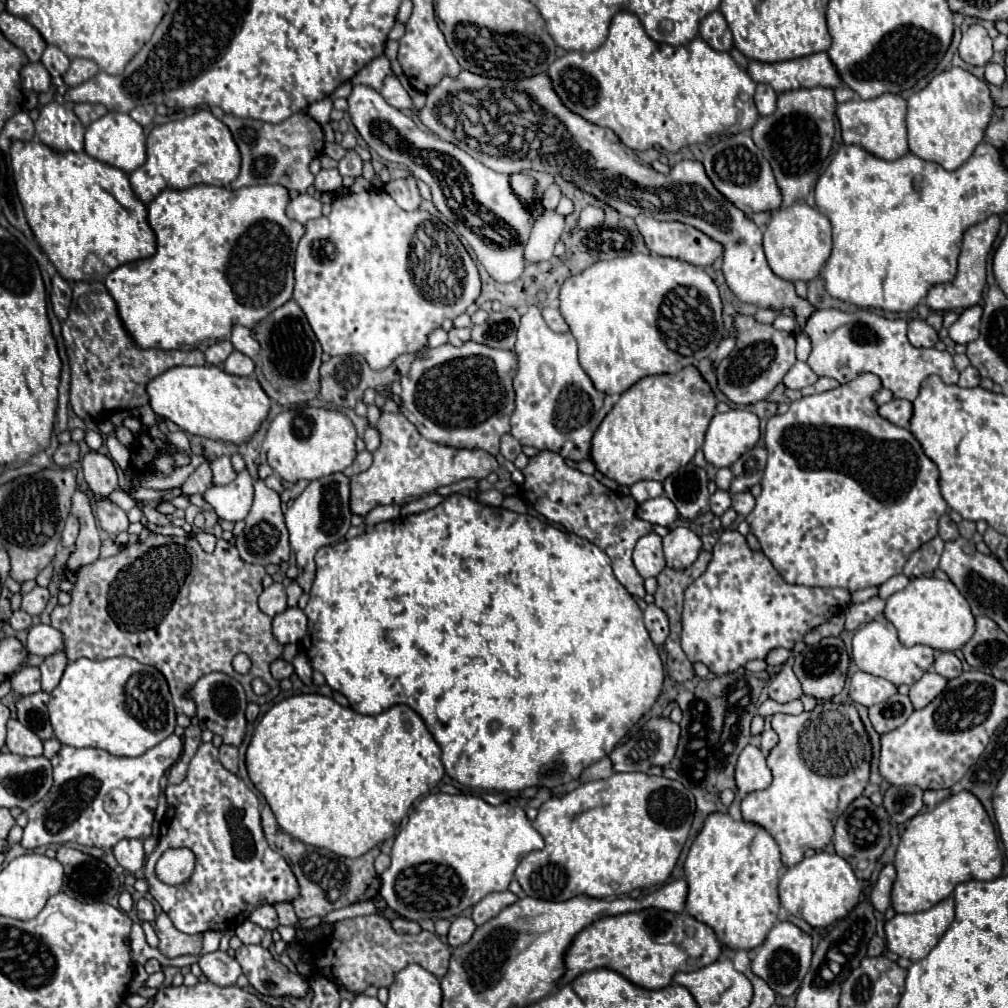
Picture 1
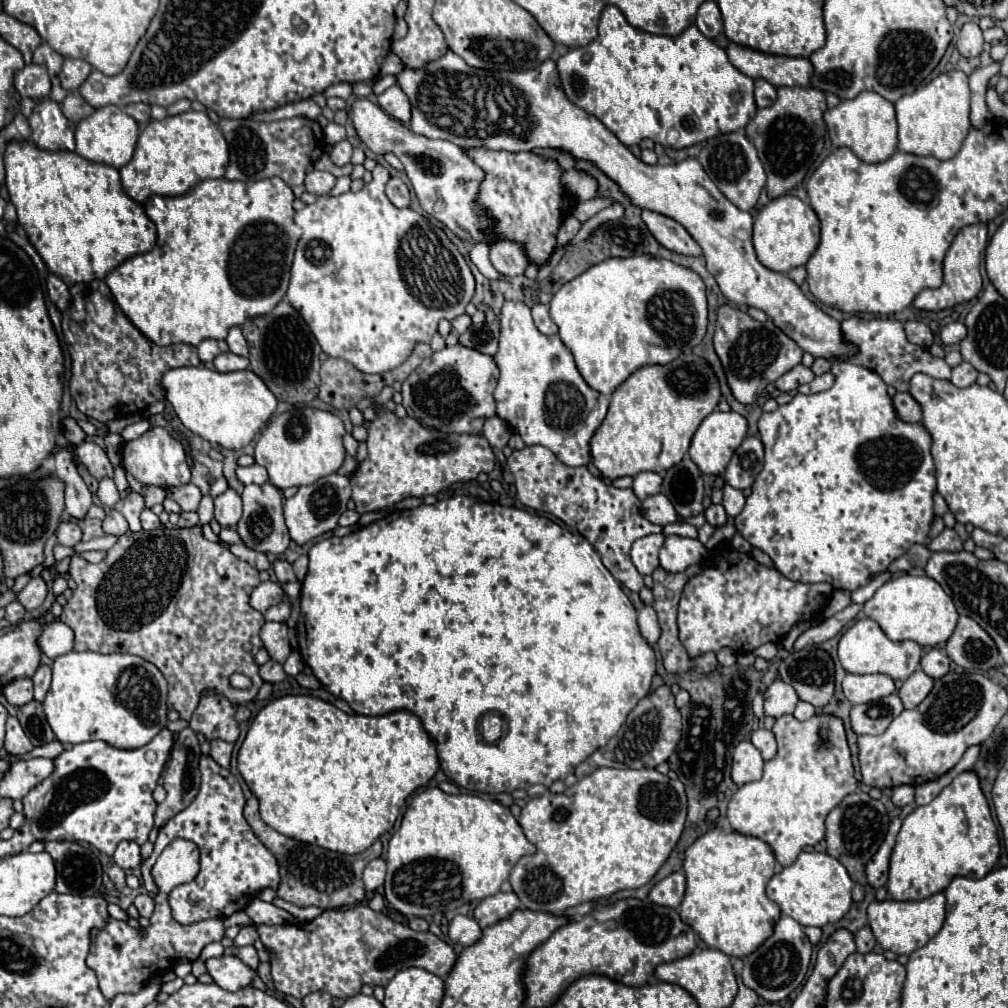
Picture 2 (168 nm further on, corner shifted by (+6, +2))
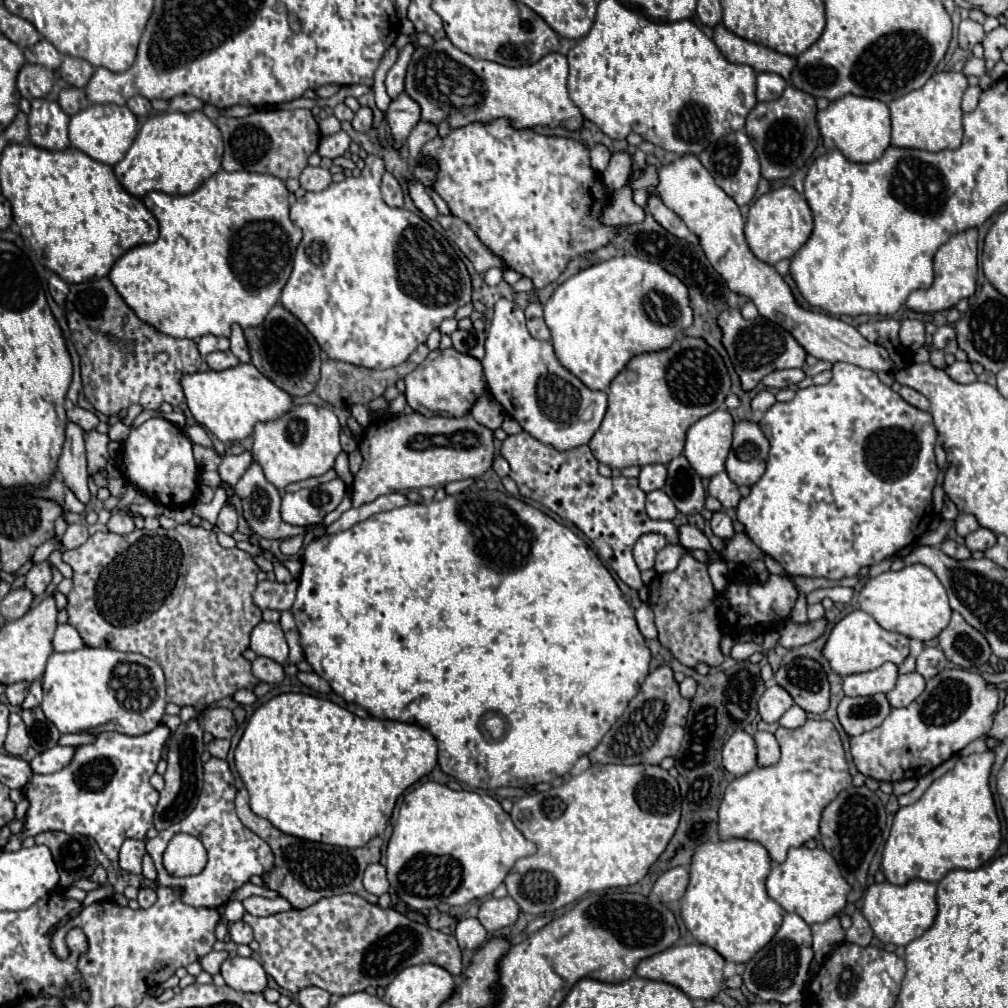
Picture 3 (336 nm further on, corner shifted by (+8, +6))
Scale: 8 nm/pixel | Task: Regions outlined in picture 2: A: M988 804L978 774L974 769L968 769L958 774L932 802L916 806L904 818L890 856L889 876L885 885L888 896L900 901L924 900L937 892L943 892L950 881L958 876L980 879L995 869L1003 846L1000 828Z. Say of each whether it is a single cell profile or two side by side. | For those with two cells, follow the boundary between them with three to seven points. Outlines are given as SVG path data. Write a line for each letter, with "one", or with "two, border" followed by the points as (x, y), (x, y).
A: one

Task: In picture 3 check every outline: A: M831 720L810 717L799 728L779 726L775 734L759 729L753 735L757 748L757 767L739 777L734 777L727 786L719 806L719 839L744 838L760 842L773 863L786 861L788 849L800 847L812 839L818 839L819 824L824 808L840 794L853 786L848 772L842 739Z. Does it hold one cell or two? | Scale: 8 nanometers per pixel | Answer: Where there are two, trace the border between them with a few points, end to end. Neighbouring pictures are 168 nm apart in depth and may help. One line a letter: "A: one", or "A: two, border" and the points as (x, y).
A: two, border (774, 734), (780, 748), (779, 757), (772, 765), (757, 766)

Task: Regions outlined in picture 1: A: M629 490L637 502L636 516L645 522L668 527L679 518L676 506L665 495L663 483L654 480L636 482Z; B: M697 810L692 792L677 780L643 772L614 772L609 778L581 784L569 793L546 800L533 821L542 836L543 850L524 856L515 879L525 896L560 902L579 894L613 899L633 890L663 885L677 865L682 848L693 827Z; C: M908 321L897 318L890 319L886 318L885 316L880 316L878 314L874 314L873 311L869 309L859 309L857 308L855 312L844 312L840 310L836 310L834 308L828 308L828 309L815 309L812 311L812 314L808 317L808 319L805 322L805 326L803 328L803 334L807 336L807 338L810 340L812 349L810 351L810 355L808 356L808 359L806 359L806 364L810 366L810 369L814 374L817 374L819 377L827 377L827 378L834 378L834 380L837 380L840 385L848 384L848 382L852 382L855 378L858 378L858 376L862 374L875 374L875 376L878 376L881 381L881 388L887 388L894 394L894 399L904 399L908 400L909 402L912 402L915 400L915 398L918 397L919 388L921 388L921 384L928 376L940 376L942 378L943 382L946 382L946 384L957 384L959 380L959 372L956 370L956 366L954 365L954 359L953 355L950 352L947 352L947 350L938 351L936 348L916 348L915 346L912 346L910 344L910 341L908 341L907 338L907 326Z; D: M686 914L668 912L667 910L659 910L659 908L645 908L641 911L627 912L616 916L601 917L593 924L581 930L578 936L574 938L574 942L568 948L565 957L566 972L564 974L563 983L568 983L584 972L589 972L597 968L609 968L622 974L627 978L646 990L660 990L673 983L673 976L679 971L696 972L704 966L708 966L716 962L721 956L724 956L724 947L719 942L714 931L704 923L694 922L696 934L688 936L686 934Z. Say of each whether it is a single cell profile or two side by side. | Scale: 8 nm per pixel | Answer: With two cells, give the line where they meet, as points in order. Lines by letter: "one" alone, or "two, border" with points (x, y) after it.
A: two, border (664, 495), (651, 497), (637, 503)
B: one
C: one
D: one

